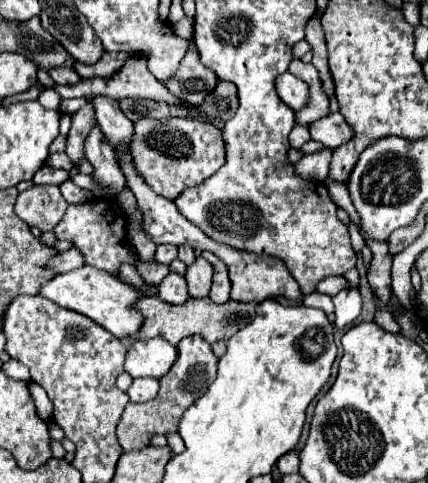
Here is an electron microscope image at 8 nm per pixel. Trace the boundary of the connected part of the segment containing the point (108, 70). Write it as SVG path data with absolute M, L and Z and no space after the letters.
M105 52L99 62L89 64L89 66L79 62L79 64L75 66L75 70L77 70L77 74L79 74L81 78L111 76L111 74L115 74L115 72L121 70L121 66L125 64L125 60L127 60L129 56L133 56L133 52L125 52L125 54L119 54L119 52L117 52L117 54L115 54L115 52Z

